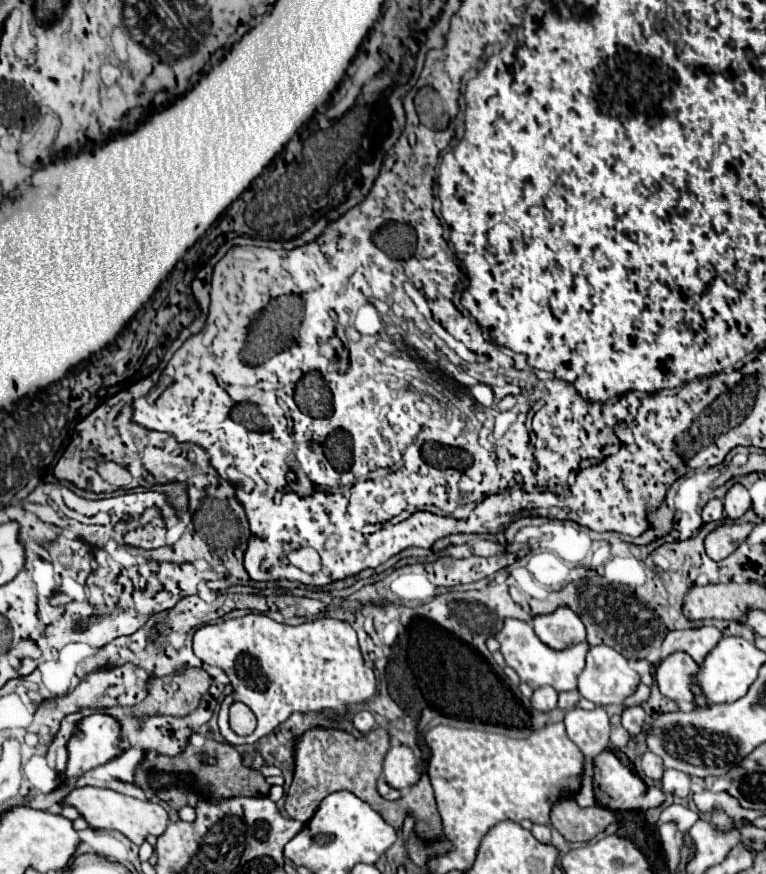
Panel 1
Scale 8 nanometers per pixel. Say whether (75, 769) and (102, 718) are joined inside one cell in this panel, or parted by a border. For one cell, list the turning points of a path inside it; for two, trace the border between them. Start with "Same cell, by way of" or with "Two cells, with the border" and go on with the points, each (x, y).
Same cell, by way of (93, 728)

